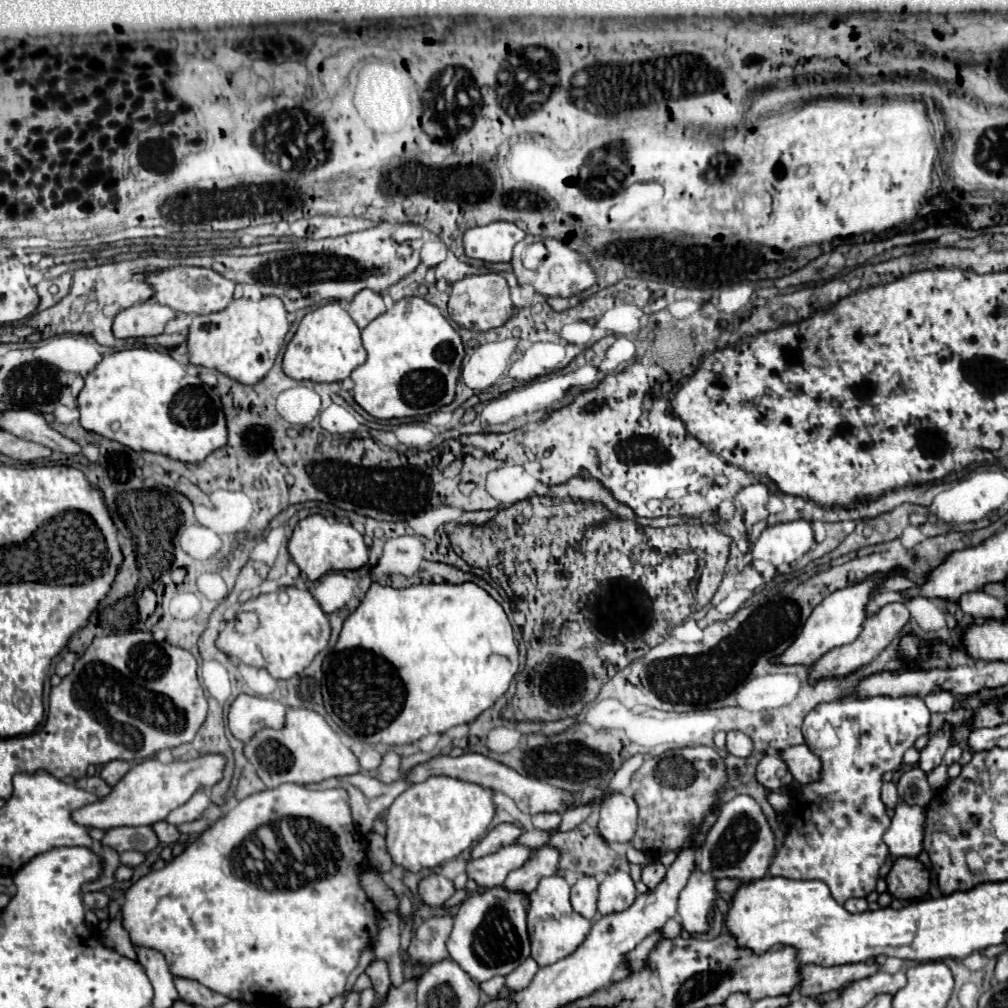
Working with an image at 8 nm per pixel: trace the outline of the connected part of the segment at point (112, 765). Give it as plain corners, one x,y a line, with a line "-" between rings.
110,761
108,765
102,767
100,777
104,781
108,781
108,785
116,785
128,773
128,769
130,769
130,763
126,763
126,761

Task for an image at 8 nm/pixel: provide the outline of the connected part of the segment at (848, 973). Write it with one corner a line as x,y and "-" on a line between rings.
846,963
836,967
820,967
820,965
802,965
802,983
800,983
800,995
818,997
828,991
842,989
858,979
870,977
880,969
878,963

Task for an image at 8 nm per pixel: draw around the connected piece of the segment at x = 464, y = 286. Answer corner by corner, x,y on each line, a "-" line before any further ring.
498,273
464,277
464,281
458,281
458,283
452,285
448,311
450,311
452,321
456,321
464,329
486,331
486,329
492,329
492,327
500,327
514,313
506,279

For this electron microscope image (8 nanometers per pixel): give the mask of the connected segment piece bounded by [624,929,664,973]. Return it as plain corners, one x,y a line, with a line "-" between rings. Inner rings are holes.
662,929
654,931
652,935
648,935
636,949
632,949
630,953
624,955
624,965
628,967
628,973
640,973
642,969
648,967
648,957
650,953
656,949
656,945
662,941

